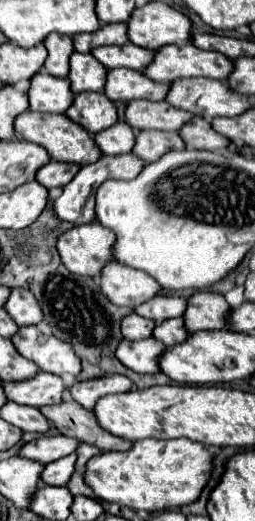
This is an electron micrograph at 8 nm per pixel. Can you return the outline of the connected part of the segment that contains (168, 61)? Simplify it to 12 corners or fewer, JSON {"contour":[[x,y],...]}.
{"contour":[[194,44],[164,46],[144,74],[156,82],[226,80],[234,62]]}

